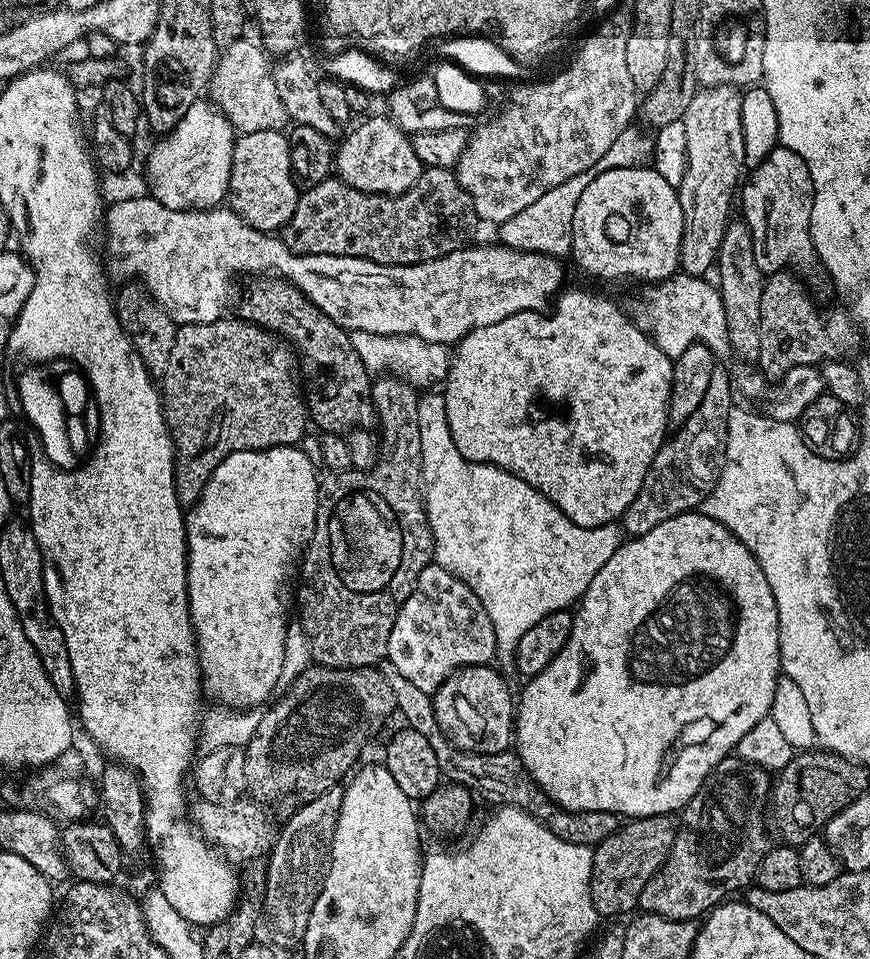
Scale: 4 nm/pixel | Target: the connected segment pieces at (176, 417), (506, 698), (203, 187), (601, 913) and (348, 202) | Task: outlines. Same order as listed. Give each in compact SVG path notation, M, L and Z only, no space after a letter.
M222 316L214 322L181 324L176 329L170 366L162 377L162 407L172 437L176 469L176 497L181 506L196 503L212 471L235 452L262 452L277 446L296 446L304 436L306 408L296 396L288 364L276 349L277 341L257 324Z
M466 664L453 668L440 684L442 686L442 692L434 693L438 698L437 726L440 727L440 731L444 733L446 739L452 743L452 747L460 748L464 752L477 752L478 754L490 754L491 756L499 756L509 751L510 745L514 740L514 696L513 693L512 696L508 693L507 682L495 671L500 673L495 667L489 666L488 664Z
M208 124L212 132L204 132L200 140L169 140L164 136L148 156L148 184L150 195L170 210L211 210L225 203L232 169L234 140L228 144L231 124Z
M671 815L666 816L642 816L639 817L635 822L628 822L623 825L623 828L616 832L615 835L610 838L606 838L601 842L601 844L595 845L594 851L592 853L592 873L590 874L590 898L594 902L594 910L596 911L597 917L604 918L604 916L620 916L616 918L624 918L622 916L626 915L627 912L635 913L637 911L640 899L642 898L642 890L646 890L646 882L650 882L650 878L659 870L664 864L664 857L670 854L672 849L672 843L676 837L676 831L678 828L677 821Z
M425 167L419 182L395 198L388 194L361 192L359 188L344 185L336 179L323 180L318 186L299 193L294 214L282 229L283 242L295 256L346 255L361 256L378 264L422 263L465 247L478 225L474 202L451 167Z

